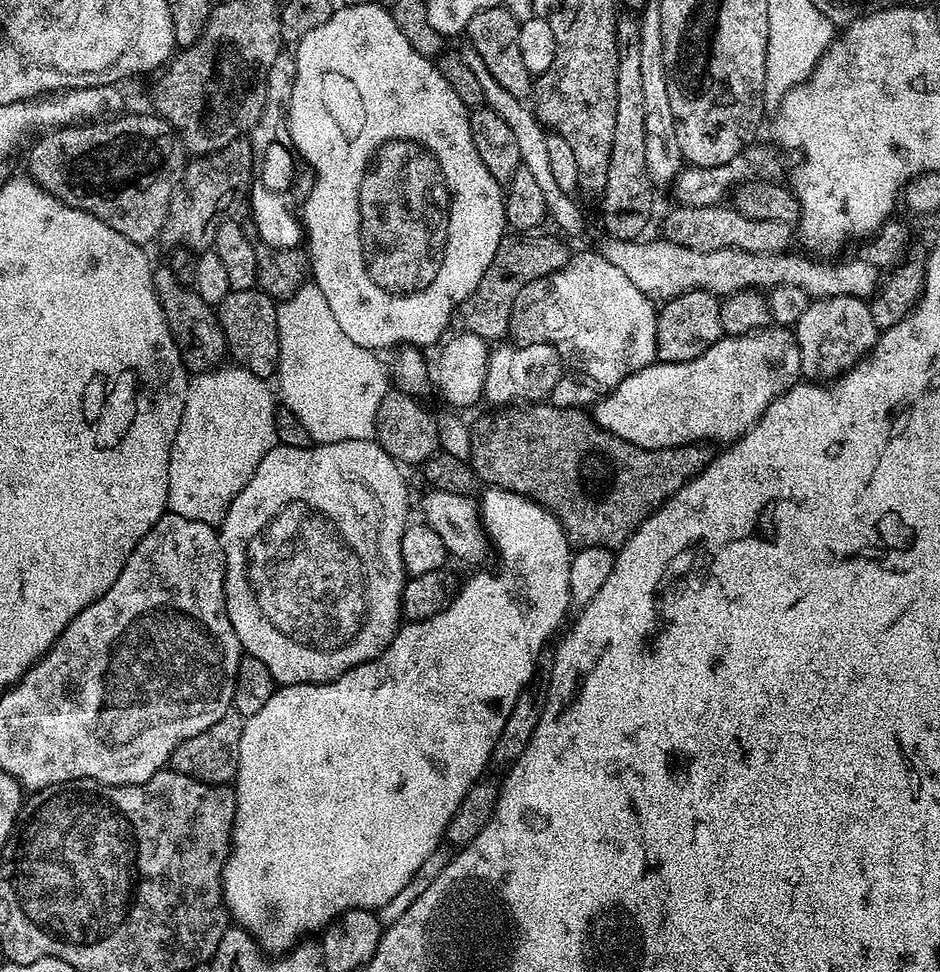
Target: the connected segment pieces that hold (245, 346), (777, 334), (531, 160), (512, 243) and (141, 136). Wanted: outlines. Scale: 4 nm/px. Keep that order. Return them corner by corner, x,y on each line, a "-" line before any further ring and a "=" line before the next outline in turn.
259,287
250,290
230,291
216,308
216,316
224,331
228,343
227,355
237,365
251,374
263,378
277,375
280,366
280,346
278,342
277,301
267,291
260,292
=
779,326
759,328
757,332
747,332
744,336
724,336
718,342
714,342
714,346
710,346
710,350
706,350
701,356
693,360
678,362
677,364
657,362
646,366
642,370
638,370
634,374
630,374
618,387
611,389
605,395
608,396
605,400
597,402
594,419
599,428
604,428
610,434
614,434
634,446
642,446
643,448
678,448
681,444
713,442
712,440
721,440
721,445
727,446
740,436
745,436
758,422
758,418
762,418
762,414
768,409
770,402
777,400
785,390
797,383
801,379
801,376
798,342
796,341
793,329
=
461,37
457,43
459,43
457,59
477,77
477,81
479,81
484,92
485,105
493,108
496,114
501,115
510,130
513,131
514,138
518,141
521,165
528,170
530,176
534,178
534,182
539,184
551,221
554,220
555,224
570,236
580,235
584,230
584,216
581,208
574,200
576,198
571,193
564,191
562,186
559,186
558,182
555,181
554,174
551,173
546,141
549,135
547,129
544,128
531,107
521,97
512,95
504,86
498,84
494,76
488,72
484,60
480,57
478,49
469,37
=
536,230
508,234
500,241
494,262
482,274
482,282
478,282
478,286
474,286
471,294
456,308
454,324
460,332
469,332
487,342
503,341
509,335
511,311
518,294
530,286
530,282
562,270
562,266
568,264
570,251
567,246
556,236
539,234
=
124,115
43,133
28,152
26,172
66,206
94,214
130,242
148,246
164,231
170,198
184,177
186,153
176,129
160,116

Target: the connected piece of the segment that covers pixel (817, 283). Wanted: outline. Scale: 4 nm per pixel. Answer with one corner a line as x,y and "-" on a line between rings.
607,234
594,244
595,251
606,262
613,263
634,286
654,302
672,300
678,294
702,289
723,298
743,289
767,290
778,285
798,286
809,299
826,297
858,297
871,299
882,282
881,269
854,256
844,262
820,262
800,254
751,253
742,249
724,248
696,251
665,238
658,240
624,240

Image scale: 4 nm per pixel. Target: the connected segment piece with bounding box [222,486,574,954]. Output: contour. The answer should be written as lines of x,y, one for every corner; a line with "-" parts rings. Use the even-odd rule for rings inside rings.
485,487
478,503
480,519
484,521
491,547
495,555
496,552
500,555
500,572
474,573
460,589
455,589
456,597
453,595
440,612
424,621
401,623
396,629
396,637
388,643
383,654
346,670
346,674
336,680
327,680
325,684
285,684
277,687
270,702
266,702
258,714
244,721
234,781
236,817
232,827
232,852
222,874
222,890
229,917
239,927
252,933
259,947
269,953
286,952
303,941
307,932
327,928
334,917
351,908
379,910
394,898
394,894
398,894
398,890
402,890
402,886
406,886
406,882
410,882
410,878
414,878
414,874
418,874
422,862
426,862
426,858
441,847
450,818
454,818
454,810
458,810
462,798
466,798
477,780
485,775
484,767
489,767
492,751
502,734
502,726
506,726
506,718
510,718
514,710
518,694
533,683
536,659
543,654
548,639
552,635
555,637
569,619
568,608
573,607
570,562
574,548
558,518
538,501
505,488

